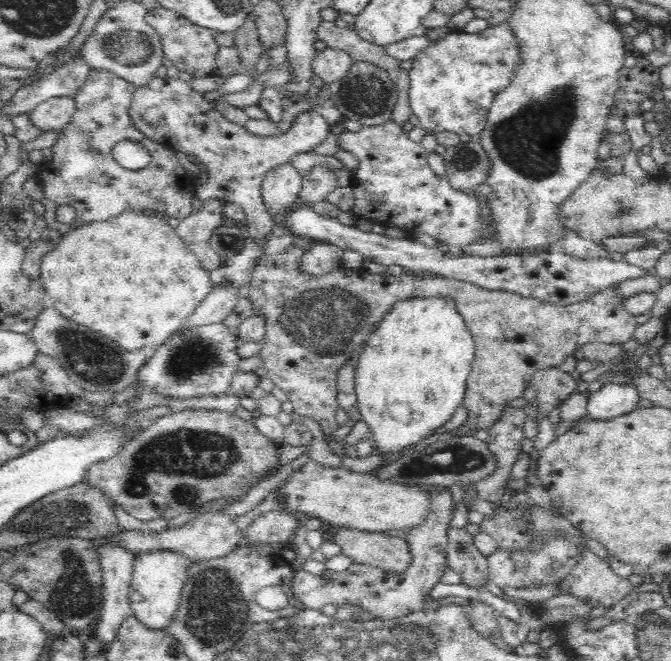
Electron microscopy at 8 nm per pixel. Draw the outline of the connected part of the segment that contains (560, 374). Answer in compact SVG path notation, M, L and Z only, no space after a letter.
M561 367L542 368L532 376L531 386L536 389L537 400L560 406L576 391L577 376Z

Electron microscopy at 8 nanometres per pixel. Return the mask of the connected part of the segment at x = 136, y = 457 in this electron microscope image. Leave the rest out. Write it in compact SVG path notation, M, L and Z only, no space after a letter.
M182 409L148 422L148 428L126 442L120 454L92 464L82 481L98 487L115 504L120 504L128 514L140 521L170 520L214 500L231 503L243 499L253 486L262 482L264 476L275 474L280 462L279 445L262 434L254 423L248 423L234 413L228 414L218 409Z

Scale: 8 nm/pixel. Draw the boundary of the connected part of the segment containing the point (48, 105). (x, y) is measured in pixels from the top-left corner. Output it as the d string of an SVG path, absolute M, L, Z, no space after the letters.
M60 96L60 98L50 98L50 100L38 104L29 116L32 123L36 127L40 127L42 132L60 130L72 120L76 108L74 97Z

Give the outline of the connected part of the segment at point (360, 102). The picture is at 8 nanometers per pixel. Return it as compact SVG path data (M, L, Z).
M353 62L344 78L330 84L330 100L347 119L355 120L366 126L376 126L392 119L397 104L398 89L384 69L368 62Z

